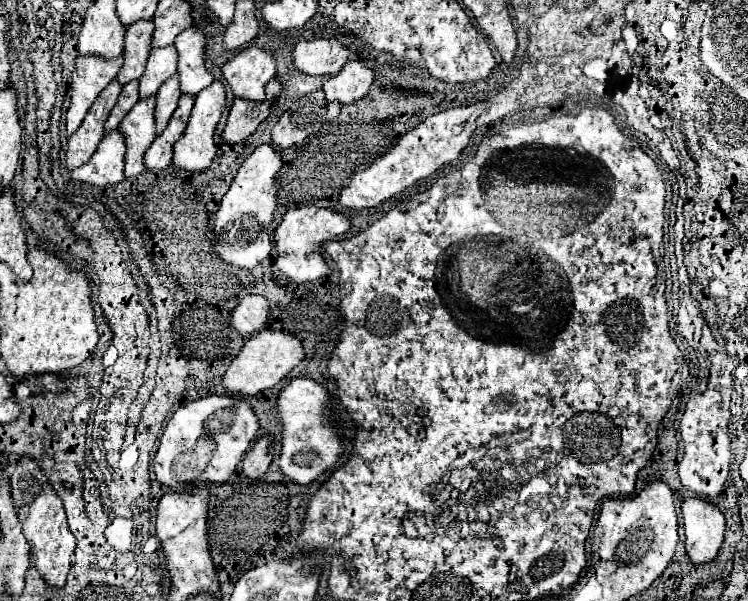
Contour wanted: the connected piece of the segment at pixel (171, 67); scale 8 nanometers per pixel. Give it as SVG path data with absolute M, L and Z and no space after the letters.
M172 44L164 48L152 48L146 70L140 78L140 98L156 94L162 82L168 80L176 70L178 70L178 52Z

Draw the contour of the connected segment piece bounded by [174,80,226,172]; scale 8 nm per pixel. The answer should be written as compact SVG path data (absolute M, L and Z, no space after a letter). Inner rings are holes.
M214 80L208 88L204 88L196 96L196 104L192 108L192 116L190 116L190 122L186 126L186 134L174 146L174 164L176 164L176 168L196 172L196 170L204 170L204 168L210 166L210 162L216 154L214 132L216 132L216 124L220 122L220 116L222 116L224 108L226 108L226 90L224 90L220 80Z

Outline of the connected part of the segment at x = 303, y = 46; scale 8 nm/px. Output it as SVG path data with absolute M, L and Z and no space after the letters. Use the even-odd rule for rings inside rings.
M336 38L302 40L292 52L294 64L300 72L310 76L334 76L348 62L350 50Z

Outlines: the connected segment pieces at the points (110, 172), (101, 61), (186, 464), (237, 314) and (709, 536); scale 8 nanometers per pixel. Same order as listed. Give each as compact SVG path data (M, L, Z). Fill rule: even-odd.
M116 128L104 134L98 150L86 164L72 170L72 180L96 186L118 184L124 180L124 154L126 154L126 142L122 132Z
M78 56L76 68L72 74L72 96L70 96L70 108L66 112L66 132L72 136L78 126L82 124L86 112L94 104L96 96L116 78L124 64L124 58L100 58L100 56Z
M212 394L180 406L162 434L160 448L154 458L154 474L160 484L172 490L190 490L200 482L216 482L220 486L232 476L238 462L248 452L258 428L258 416L246 396L228 398Z
M246 296L232 312L232 326L240 334L252 334L268 324L270 302L264 296Z
M690 496L682 504L682 518L686 530L686 552L694 564L704 564L716 558L726 530L722 510L702 498Z

